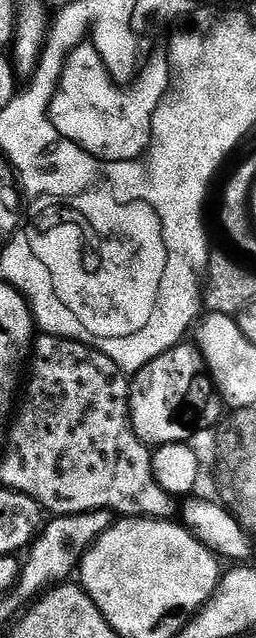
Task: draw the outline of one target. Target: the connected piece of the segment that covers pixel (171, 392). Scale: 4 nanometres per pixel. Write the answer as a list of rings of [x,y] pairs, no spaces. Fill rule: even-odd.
[[[171,346],[168,352],[154,357],[130,379],[128,414],[132,418],[132,429],[141,441],[153,448],[163,447],[166,443],[187,444],[201,424],[212,425],[221,418],[222,403],[209,365],[196,347],[184,346]]]

